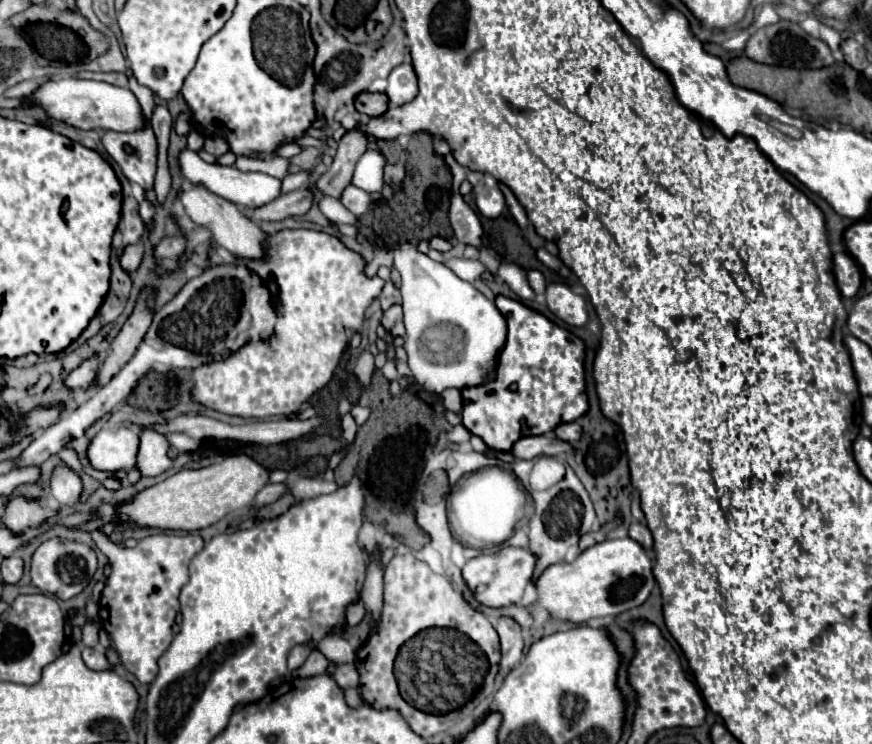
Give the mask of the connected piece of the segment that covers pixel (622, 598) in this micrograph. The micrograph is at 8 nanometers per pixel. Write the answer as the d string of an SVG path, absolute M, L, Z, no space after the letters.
M630 537L606 539L584 549L572 563L556 563L542 571L534 581L538 599L532 605L540 605L548 611L550 619L586 623L596 617L620 615L646 601L656 579L652 575L652 561L640 543Z

